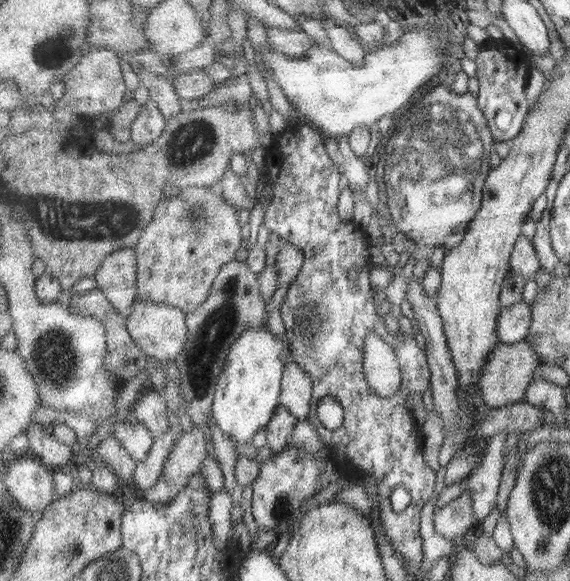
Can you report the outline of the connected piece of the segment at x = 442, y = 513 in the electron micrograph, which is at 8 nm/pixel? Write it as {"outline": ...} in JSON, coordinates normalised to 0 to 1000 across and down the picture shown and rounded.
{"outline":[[[818,842],[800,859],[765,876],[761,883],[765,914],[779,924],[811,938],[811,924],[821,910],[835,912],[837,892],[832,883],[832,855],[828,845]]]}

